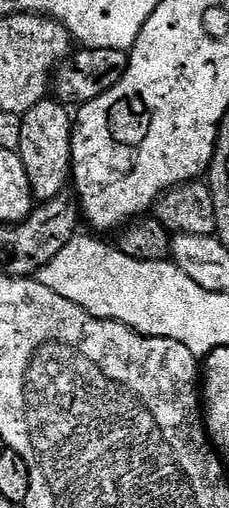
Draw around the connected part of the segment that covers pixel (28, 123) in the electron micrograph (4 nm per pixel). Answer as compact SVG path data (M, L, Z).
M56 100L39 102L34 109L28 111L24 118L24 139L19 148L19 156L24 161L28 179L32 185L33 195L40 200L51 200L61 193L60 190L70 182L72 169L72 135L74 133L74 118L71 118L69 107Z

